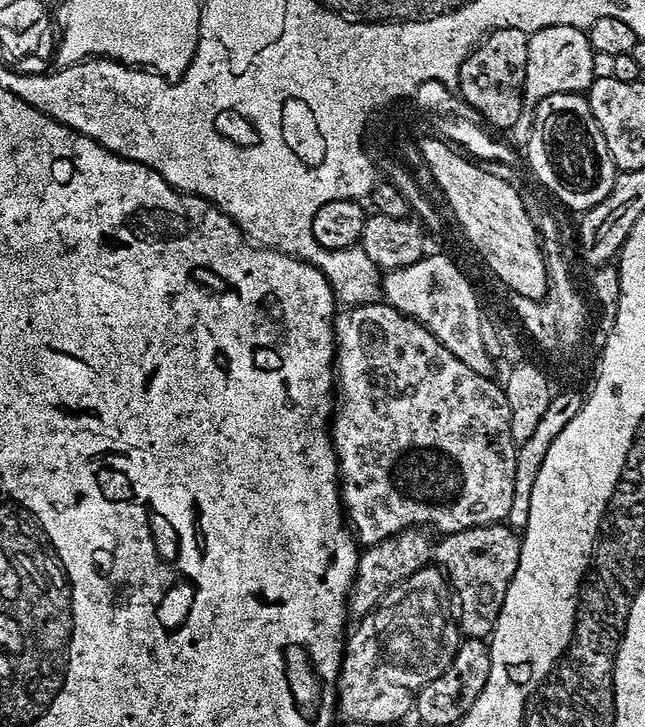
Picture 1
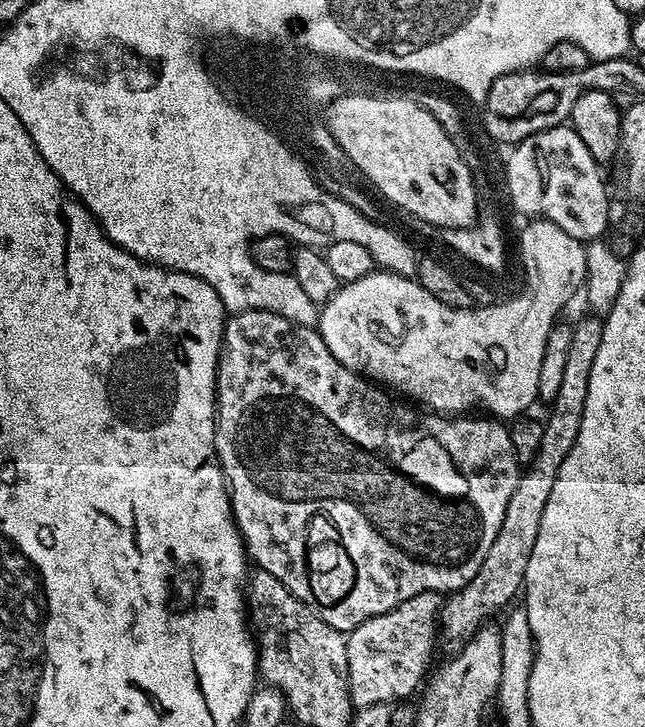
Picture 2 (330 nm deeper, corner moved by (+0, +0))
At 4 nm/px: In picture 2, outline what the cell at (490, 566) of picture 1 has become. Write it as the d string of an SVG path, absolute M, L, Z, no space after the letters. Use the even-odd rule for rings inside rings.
M423 592L347 633L348 696L353 709L404 700L425 683L432 651L438 648L441 603L441 593Z

